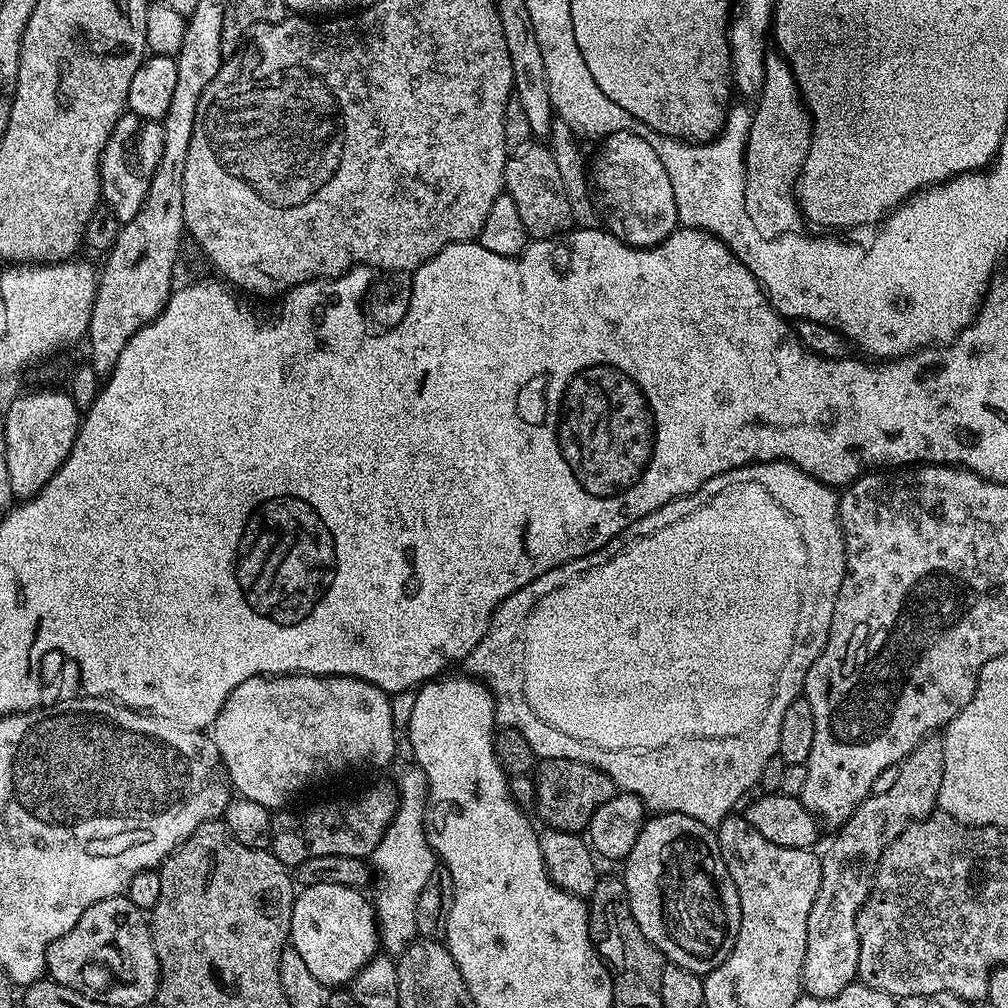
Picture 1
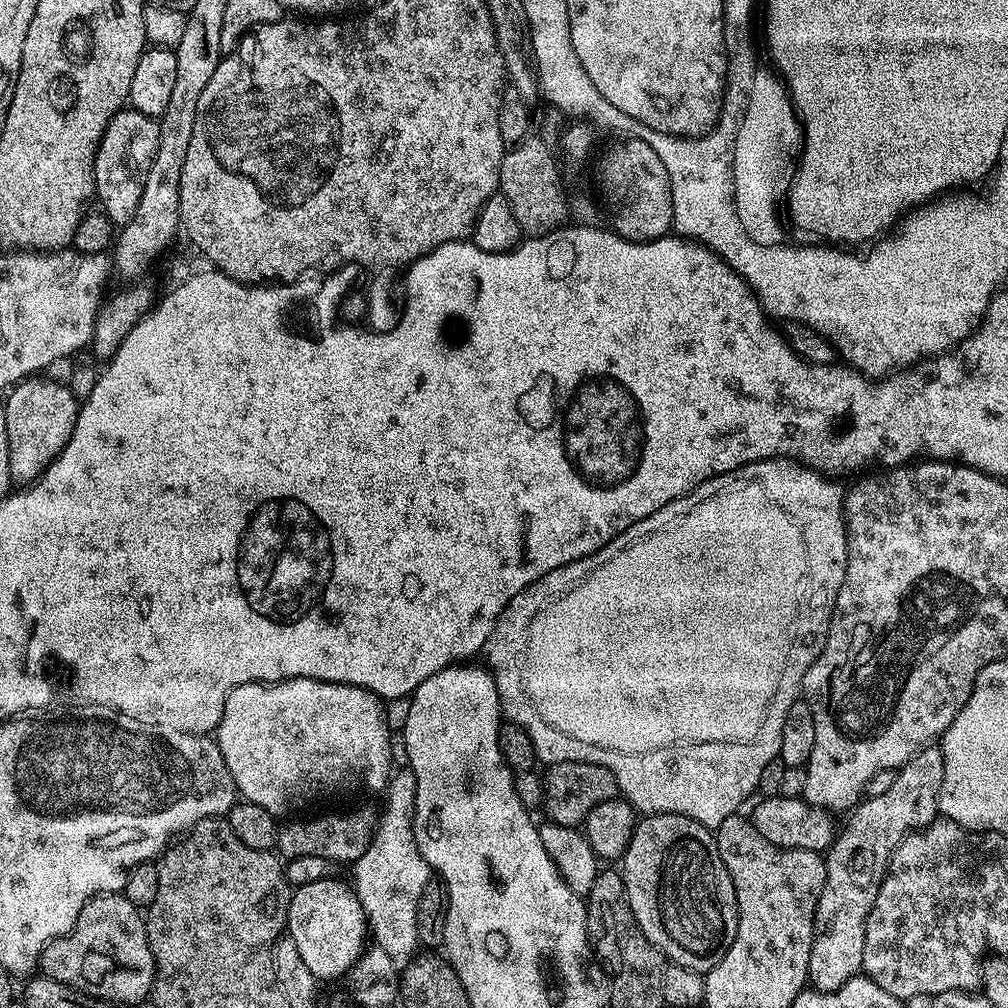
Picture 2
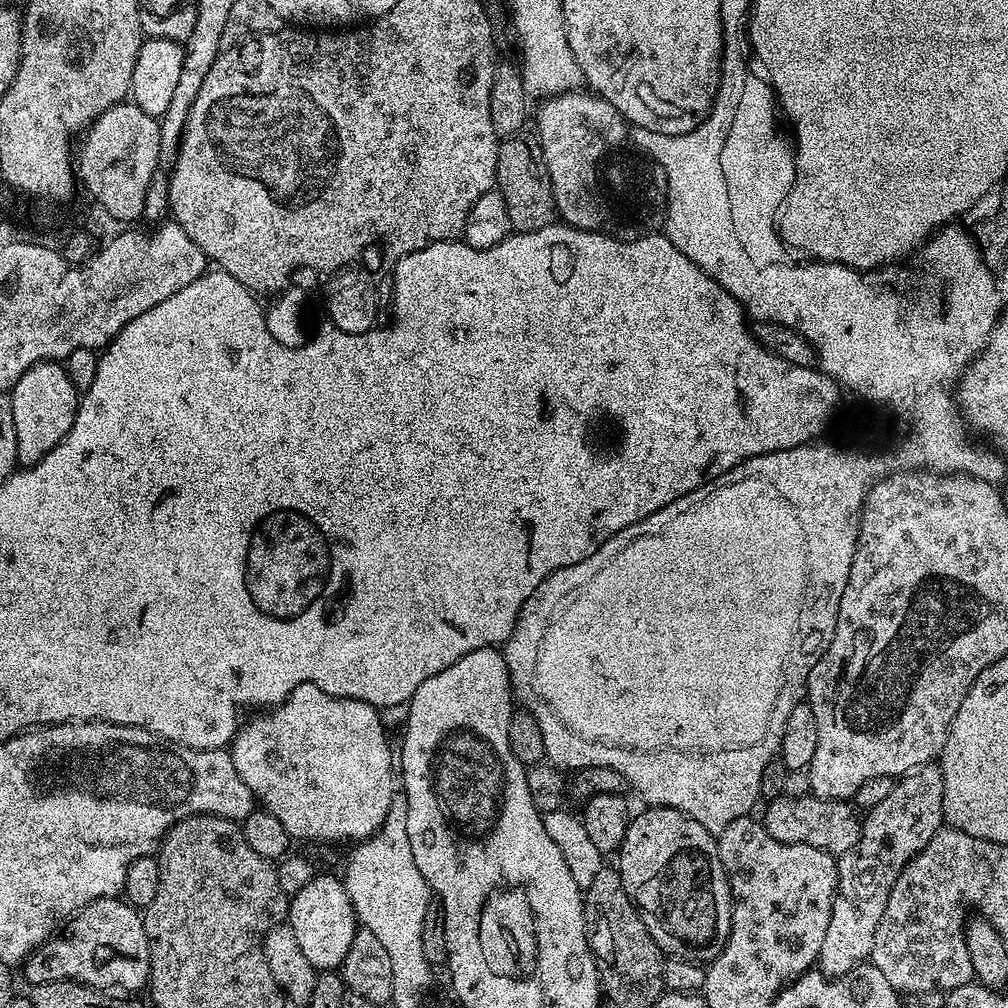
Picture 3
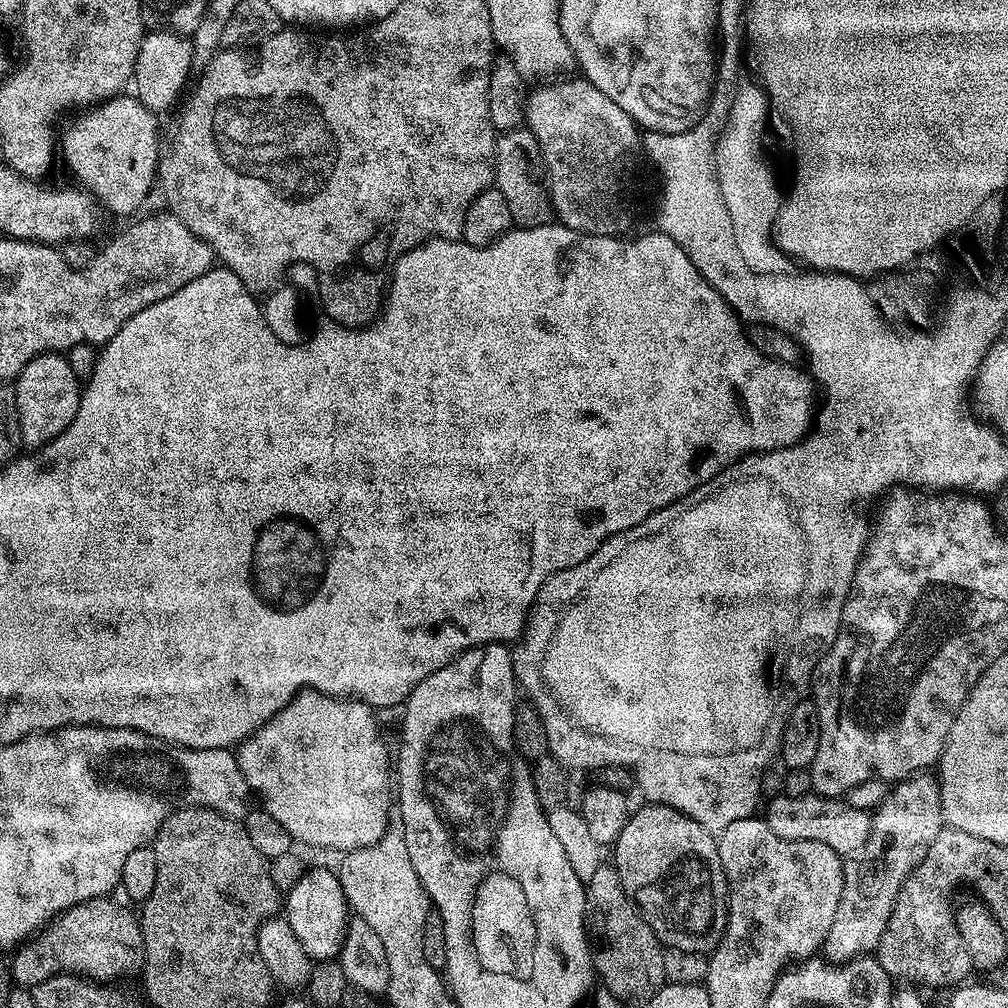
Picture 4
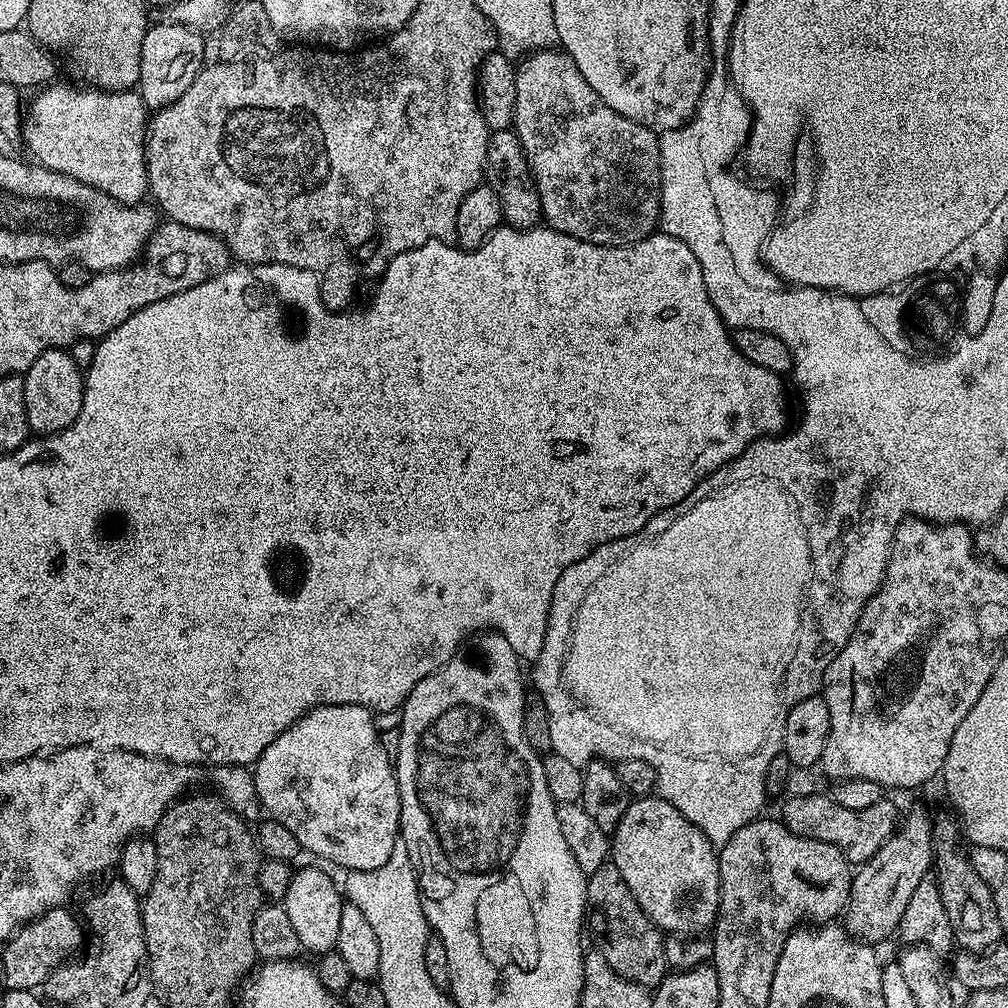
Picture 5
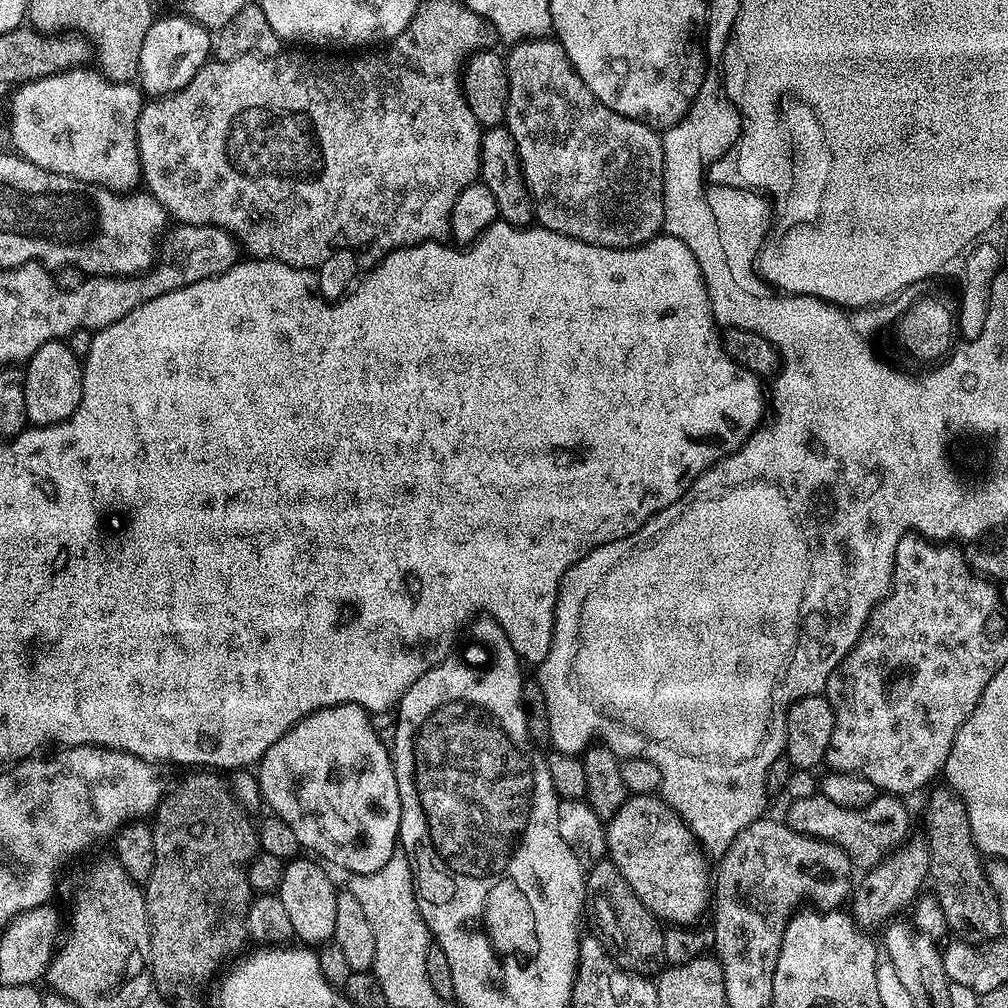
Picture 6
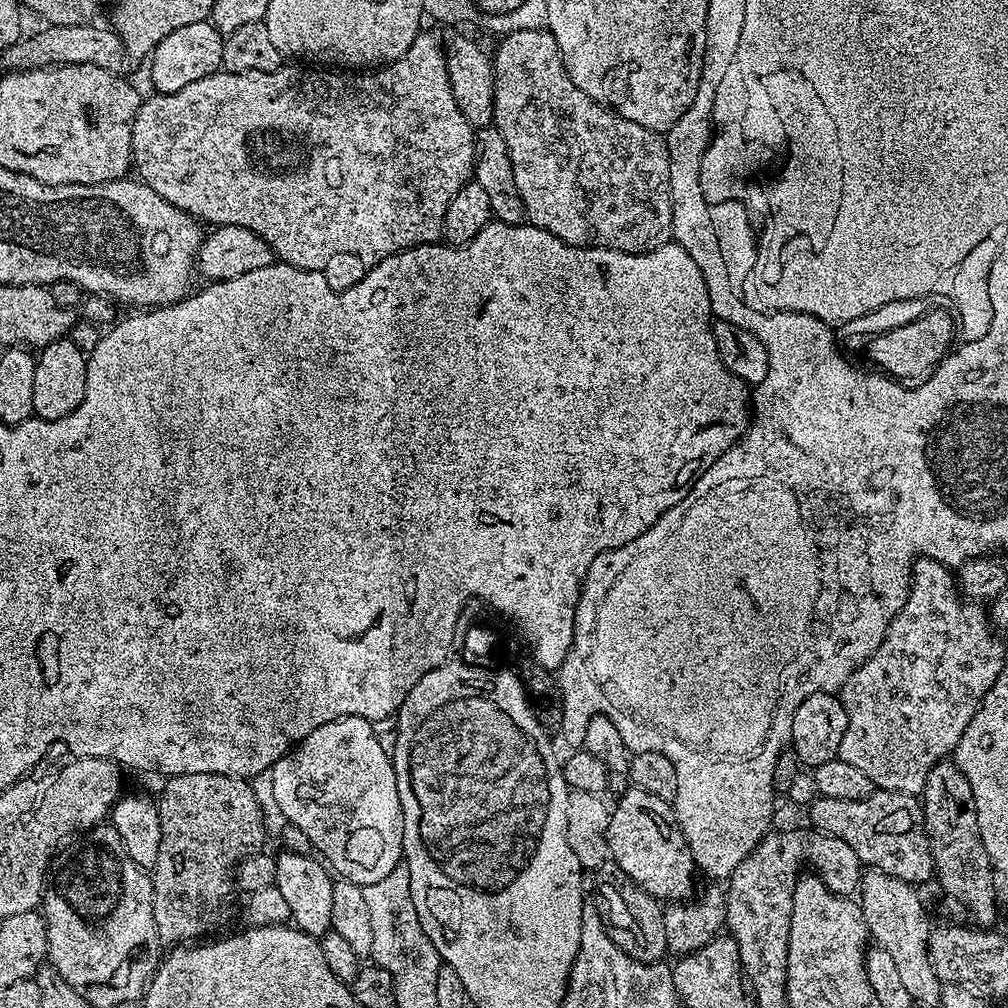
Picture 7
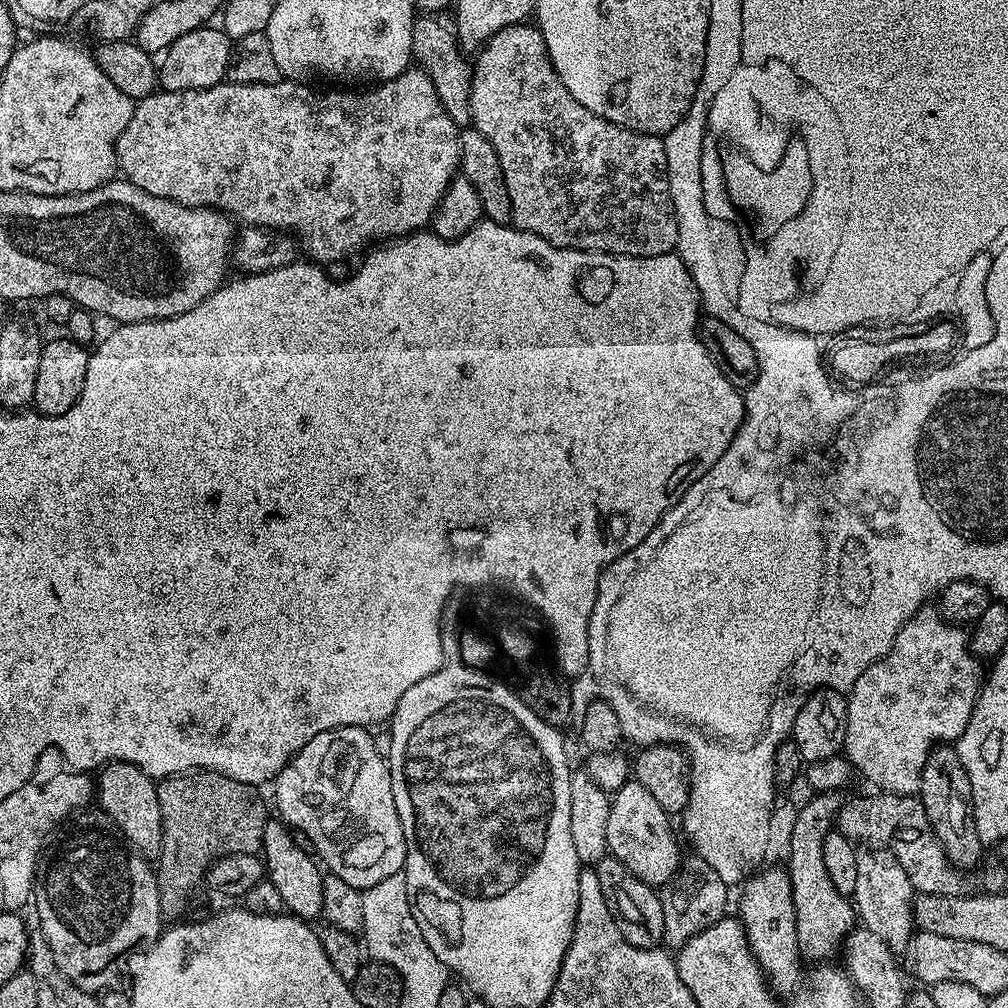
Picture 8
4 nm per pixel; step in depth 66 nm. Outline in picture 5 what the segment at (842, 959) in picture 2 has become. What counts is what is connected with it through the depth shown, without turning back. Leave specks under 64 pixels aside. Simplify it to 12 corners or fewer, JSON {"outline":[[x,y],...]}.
{"outline":[[916,808],[855,869],[842,924],[873,946],[895,933],[934,864]]}

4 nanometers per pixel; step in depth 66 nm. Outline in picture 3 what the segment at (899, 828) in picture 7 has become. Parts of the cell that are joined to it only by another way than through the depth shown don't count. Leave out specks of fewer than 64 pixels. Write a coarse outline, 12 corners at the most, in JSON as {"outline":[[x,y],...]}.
{"outline":[[783,795],[763,826],[839,858],[860,837],[847,800]]}

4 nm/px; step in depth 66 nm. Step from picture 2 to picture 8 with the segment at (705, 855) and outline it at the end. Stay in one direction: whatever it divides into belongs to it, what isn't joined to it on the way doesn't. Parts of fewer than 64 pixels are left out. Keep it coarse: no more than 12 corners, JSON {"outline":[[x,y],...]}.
{"outline":[[629,779],[610,796],[608,851],[642,882],[682,863],[669,813]]}

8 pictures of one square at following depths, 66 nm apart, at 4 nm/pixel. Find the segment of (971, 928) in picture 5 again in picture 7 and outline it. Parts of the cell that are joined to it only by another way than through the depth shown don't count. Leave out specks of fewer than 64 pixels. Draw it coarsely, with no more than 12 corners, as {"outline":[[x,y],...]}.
{"outline":[[955,759],[926,774],[935,883],[991,929],[996,884]]}

